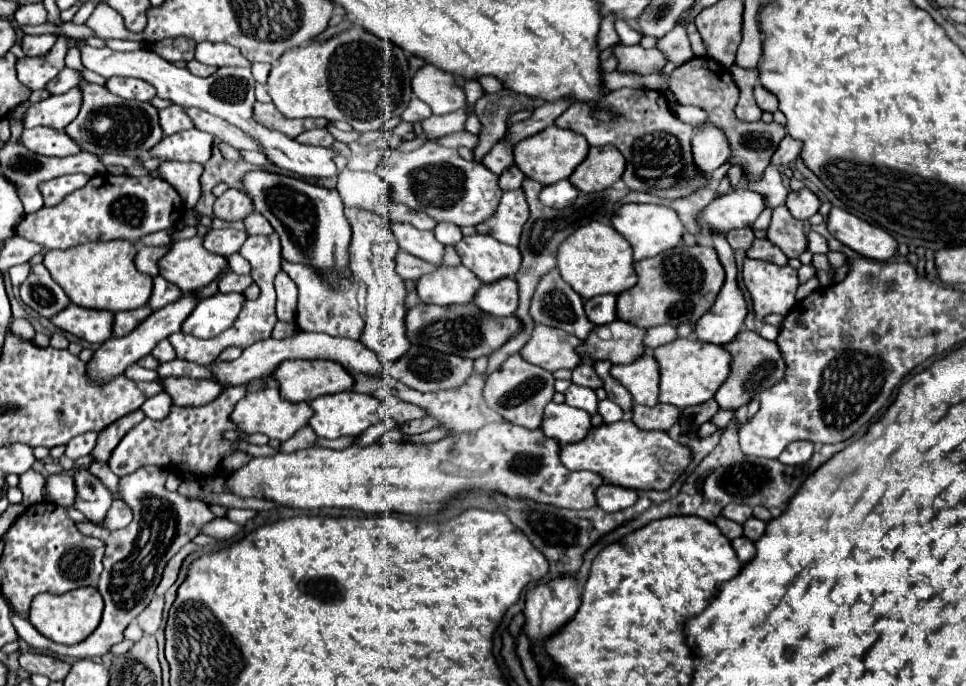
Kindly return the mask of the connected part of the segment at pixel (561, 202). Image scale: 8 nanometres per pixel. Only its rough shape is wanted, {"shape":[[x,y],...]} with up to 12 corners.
{"shape":[[569,180],[549,184],[539,194],[549,208],[567,208],[579,196]]}

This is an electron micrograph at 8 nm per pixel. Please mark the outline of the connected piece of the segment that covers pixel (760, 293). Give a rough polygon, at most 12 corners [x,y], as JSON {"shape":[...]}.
{"shape":[[745,260],[757,320],[795,306],[797,270]]}

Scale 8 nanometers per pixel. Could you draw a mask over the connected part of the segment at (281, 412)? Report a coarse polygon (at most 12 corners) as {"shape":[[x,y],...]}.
{"shape":[[277,386],[235,404],[231,420],[247,434],[289,440],[307,426],[307,402]]}

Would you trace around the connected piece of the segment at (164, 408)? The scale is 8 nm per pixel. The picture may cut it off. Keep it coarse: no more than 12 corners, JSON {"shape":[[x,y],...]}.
{"shape":[[167,392],[145,400],[141,406],[151,420],[163,420],[173,402]]}

